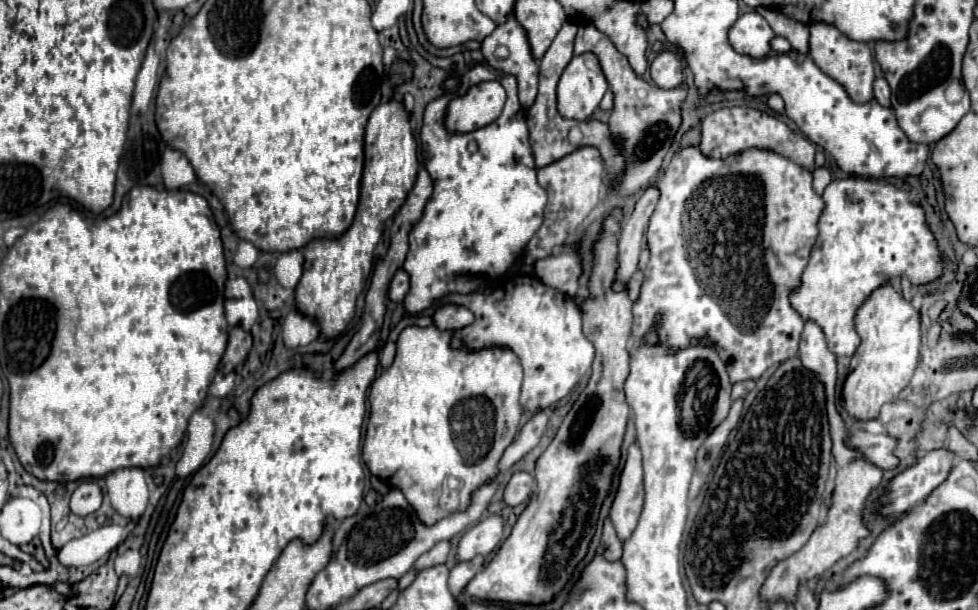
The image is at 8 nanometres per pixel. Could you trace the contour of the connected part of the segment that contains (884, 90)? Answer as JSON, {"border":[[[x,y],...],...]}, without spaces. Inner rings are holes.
{"border":[[[877,77],[877,79],[875,79],[875,83],[873,83],[873,95],[875,95],[875,99],[877,99],[881,105],[889,107],[889,85],[887,85],[885,77]]]}

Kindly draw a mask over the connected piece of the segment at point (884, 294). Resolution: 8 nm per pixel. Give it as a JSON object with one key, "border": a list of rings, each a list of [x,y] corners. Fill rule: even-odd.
{"border":[[[883,283],[869,295],[869,299],[857,309],[855,315],[855,331],[861,337],[861,345],[851,359],[851,373],[847,375],[843,387],[843,407],[855,419],[873,419],[879,415],[883,403],[895,399],[911,381],[917,361],[919,361],[919,347],[921,347],[921,315],[919,311],[907,301],[893,283]]]}

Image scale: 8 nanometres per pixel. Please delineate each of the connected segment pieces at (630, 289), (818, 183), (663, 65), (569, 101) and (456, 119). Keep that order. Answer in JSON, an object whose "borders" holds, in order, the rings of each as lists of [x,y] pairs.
{"borders":[[[[637,271],[637,273],[631,277],[629,285],[627,285],[627,295],[629,295],[629,299],[633,299],[633,301],[635,301],[635,299],[639,297],[641,283],[643,283],[643,273],[641,273],[641,271]]],[[[819,167],[819,169],[813,171],[813,189],[815,189],[817,193],[823,193],[825,187],[831,183],[831,180],[831,172],[828,168]]],[[[661,51],[653,59],[649,73],[653,83],[661,89],[675,89],[683,83],[683,67],[673,51]]],[[[593,53],[575,55],[557,87],[557,109],[563,119],[585,121],[597,109],[609,83]]],[[[485,81],[467,91],[465,97],[455,97],[447,107],[447,129],[465,133],[493,123],[503,109],[505,89],[499,81]]]]}

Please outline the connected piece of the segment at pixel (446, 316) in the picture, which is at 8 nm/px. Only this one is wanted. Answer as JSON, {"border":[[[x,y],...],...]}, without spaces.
{"border":[[[441,305],[433,313],[433,325],[441,331],[457,331],[473,323],[473,313],[461,305]]]}

